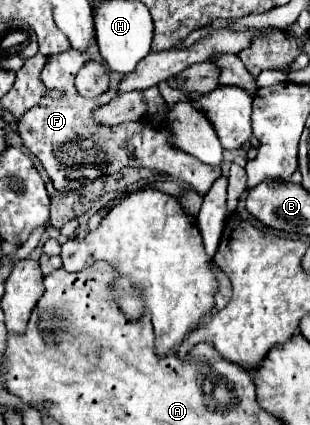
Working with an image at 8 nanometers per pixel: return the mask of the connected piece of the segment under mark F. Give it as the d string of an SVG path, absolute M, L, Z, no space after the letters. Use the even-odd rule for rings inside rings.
M92 39L86 53L70 49L68 53L50 55L46 67L42 69L42 83L48 89L60 89L64 91L62 99L42 97L38 105L28 109L18 119L20 137L30 153L38 157L42 167L46 169L50 181L54 183L54 189L60 193L70 193L80 187L84 187L84 181L94 181L104 175L120 173L124 167L136 167L136 169L158 169L174 179L184 181L186 185L194 187L200 195L206 195L212 183L220 177L220 167L208 167L206 163L200 163L196 157L176 149L174 137L168 127L154 125L150 119L138 119L138 121L126 121L114 127L100 125L94 121L94 111L108 101L112 101L118 95L118 83L122 81L120 73L110 73L110 89L100 95L98 99L84 99L76 87L74 77L78 69L90 59L100 59L100 51L96 45L96 39Z

